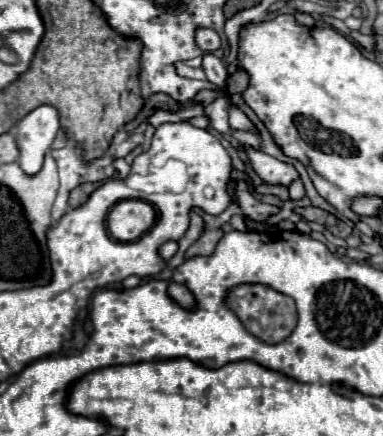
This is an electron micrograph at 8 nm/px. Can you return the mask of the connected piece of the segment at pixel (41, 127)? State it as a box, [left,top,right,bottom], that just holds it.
[17,104,59,174]

